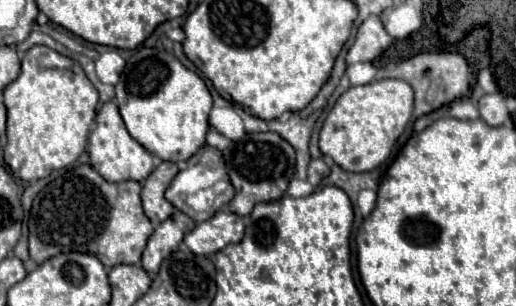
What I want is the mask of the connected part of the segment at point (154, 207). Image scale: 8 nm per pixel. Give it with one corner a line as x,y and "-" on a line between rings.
162,162
146,180
142,188
142,204
146,216
152,220
154,226
162,224
174,212
174,206
164,198
166,188
170,186
172,178
178,174
178,166
174,162

